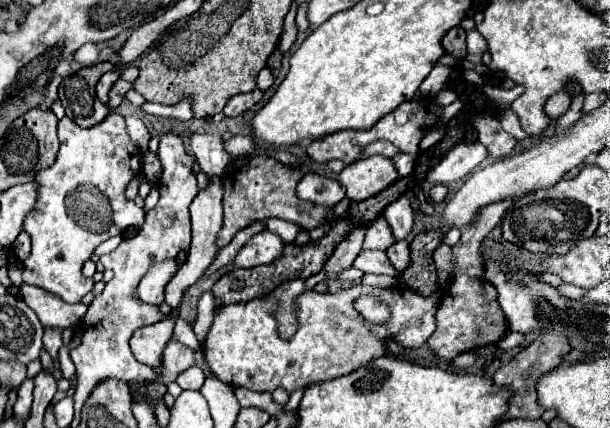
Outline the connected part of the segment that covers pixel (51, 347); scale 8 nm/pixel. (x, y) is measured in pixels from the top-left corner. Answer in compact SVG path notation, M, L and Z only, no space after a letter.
M46 329L44 331L44 347L52 355L52 359L58 355L58 349L62 347L62 331L60 329Z

